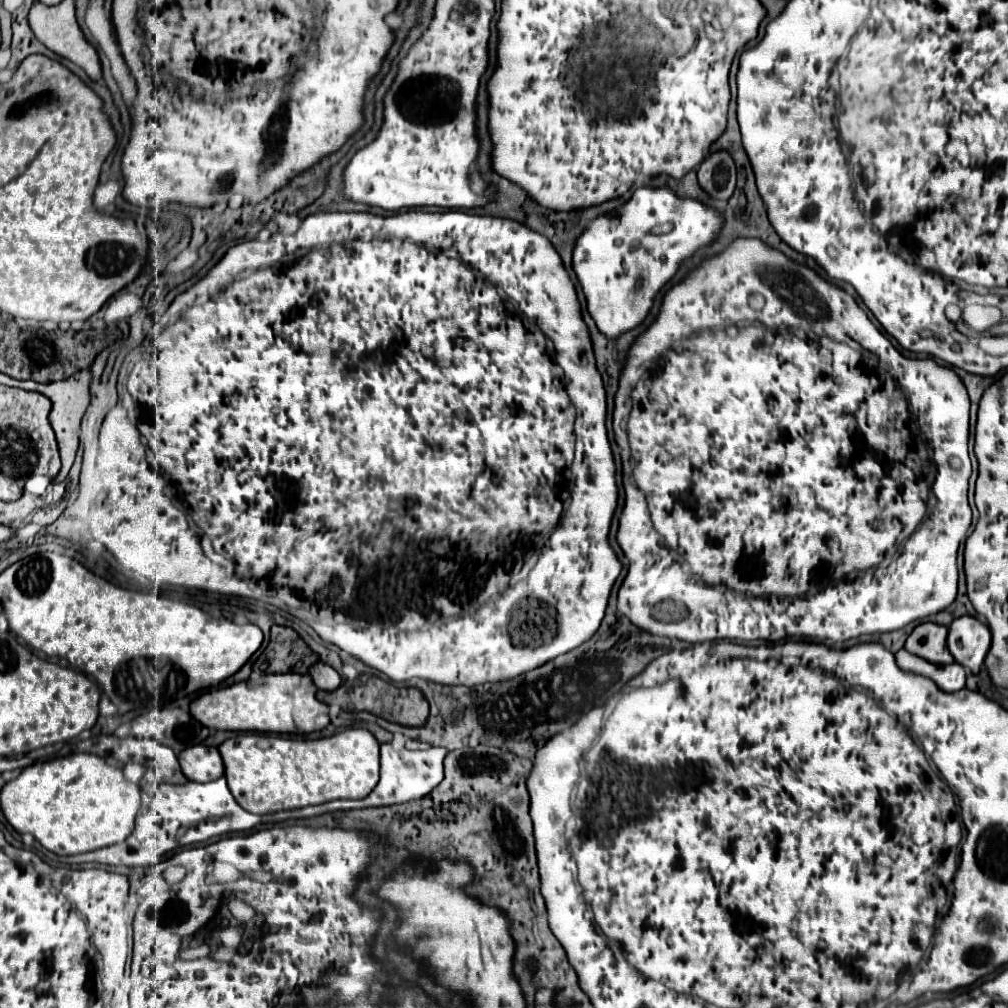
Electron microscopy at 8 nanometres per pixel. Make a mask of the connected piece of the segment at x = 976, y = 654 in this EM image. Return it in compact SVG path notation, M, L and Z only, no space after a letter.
M963 615L949 625L947 647L951 655L959 665L963 665L975 675L981 671L989 645L991 645L991 631L981 619Z

